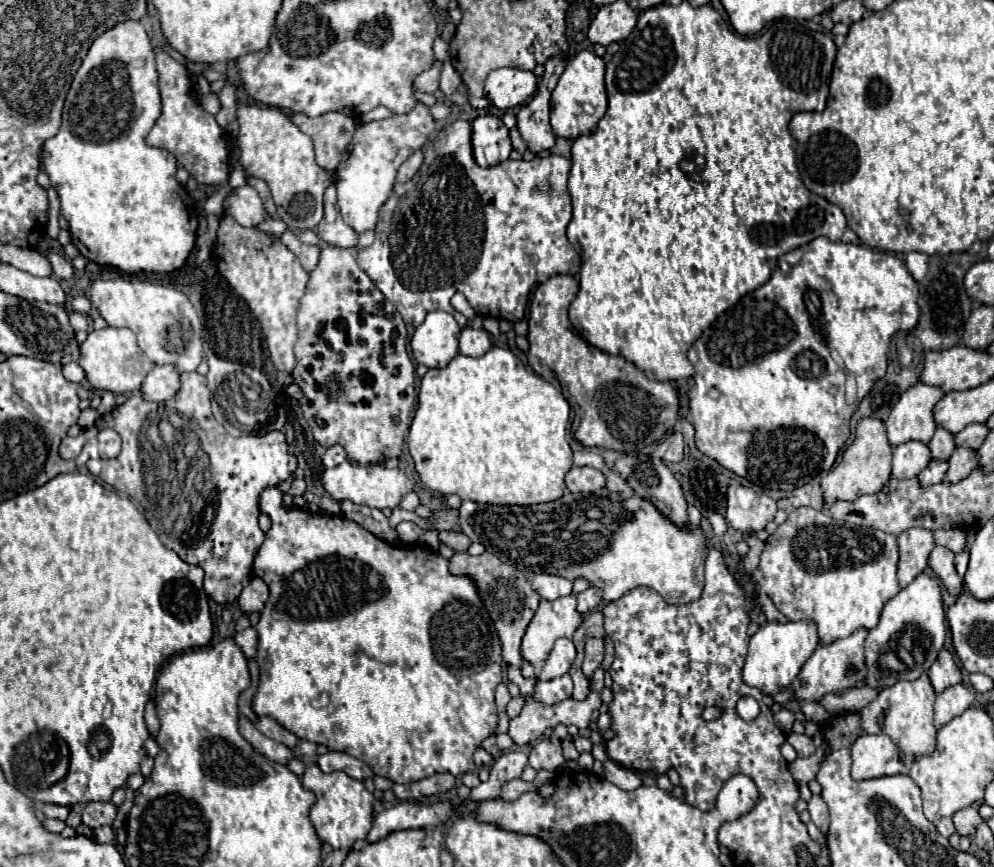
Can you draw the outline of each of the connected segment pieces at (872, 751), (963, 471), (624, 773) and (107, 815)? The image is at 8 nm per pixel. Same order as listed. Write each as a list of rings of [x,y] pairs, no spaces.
[[[886,734],[858,736],[850,752],[854,780],[870,780],[906,772],[904,762],[900,760],[900,750],[890,738],[886,738]]]
[[[954,450],[954,454],[948,460],[948,472],[944,476],[944,482],[958,484],[960,480],[968,478],[970,472],[976,468],[978,456],[974,450]]]
[[[614,760],[604,762],[604,780],[620,786],[622,790],[636,790],[642,784],[642,780],[636,776],[634,770],[628,770]]]
[[[88,802],[82,810],[82,822],[88,828],[112,824],[116,818],[116,806],[112,802]]]

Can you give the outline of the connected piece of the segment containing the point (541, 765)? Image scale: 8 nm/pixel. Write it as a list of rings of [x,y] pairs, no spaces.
[[[540,740],[532,752],[530,752],[530,766],[534,770],[558,770],[558,768],[564,768],[566,760],[562,756],[562,748],[558,742],[552,742],[552,740]]]

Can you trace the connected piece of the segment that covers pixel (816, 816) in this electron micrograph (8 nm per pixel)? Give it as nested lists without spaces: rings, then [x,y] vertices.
[[[812,796],[812,800],[808,802],[808,812],[812,816],[812,822],[816,825],[816,828],[826,834],[829,829],[830,818],[828,806],[826,802],[822,800],[822,796]]]

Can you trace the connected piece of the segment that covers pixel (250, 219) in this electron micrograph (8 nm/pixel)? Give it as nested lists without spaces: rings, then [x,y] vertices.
[[[250,184],[230,190],[224,200],[224,214],[230,214],[240,226],[258,226],[266,220],[262,200]]]

